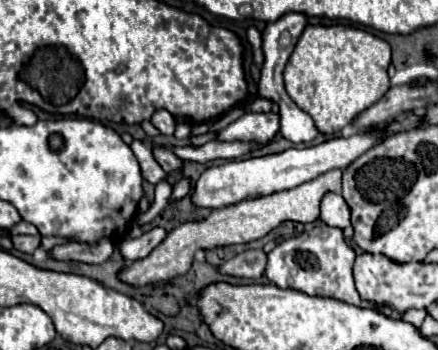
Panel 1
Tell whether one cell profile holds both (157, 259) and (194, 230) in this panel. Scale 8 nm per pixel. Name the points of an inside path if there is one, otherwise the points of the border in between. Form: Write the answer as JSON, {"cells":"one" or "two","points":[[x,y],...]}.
{"cells":"one","points":[[177,249]]}

